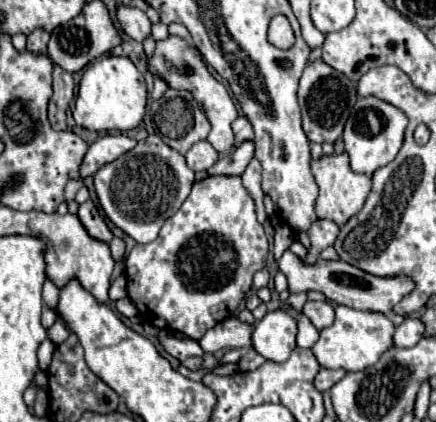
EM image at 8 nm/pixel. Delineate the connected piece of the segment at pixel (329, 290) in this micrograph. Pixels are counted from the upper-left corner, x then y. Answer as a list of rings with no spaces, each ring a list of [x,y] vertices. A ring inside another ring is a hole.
[[[286,250],[282,254],[282,258],[278,260],[278,266],[286,274],[288,290],[292,294],[306,292],[306,290],[320,290],[326,294],[328,300],[332,300],[336,304],[352,306],[352,308],[368,308],[374,312],[390,314],[392,306],[396,302],[400,302],[408,292],[412,292],[412,280],[408,280],[404,276],[378,278],[378,276],[372,276],[372,274],[368,274],[356,266],[350,266],[346,262],[330,262],[330,260],[318,260],[316,264],[306,264],[290,250]]]

